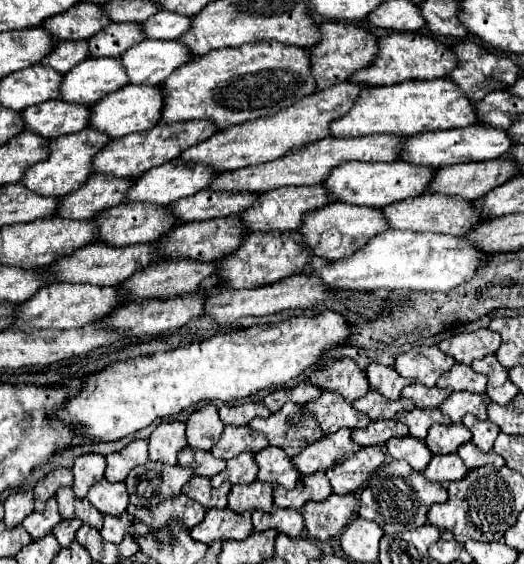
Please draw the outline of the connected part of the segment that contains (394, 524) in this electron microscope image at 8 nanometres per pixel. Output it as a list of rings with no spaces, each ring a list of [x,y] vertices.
[[[391,461],[371,475],[367,487],[361,493],[359,515],[363,519],[375,521],[387,535],[395,535],[425,525],[429,507],[433,503],[445,503],[445,501],[447,501],[447,489],[441,483],[427,481],[419,471],[411,469],[405,461]]]

